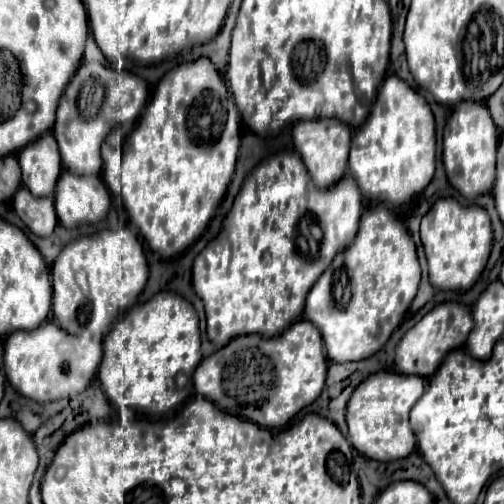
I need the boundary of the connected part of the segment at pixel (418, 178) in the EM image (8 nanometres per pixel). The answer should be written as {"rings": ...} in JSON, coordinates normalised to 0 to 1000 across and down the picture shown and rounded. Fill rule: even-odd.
{"rings":[[[770,151],[750,183],[726,246],[698,278],[690,341],[702,349],[726,397],[790,413],[853,365],[861,349],[861,325],[865,258],[845,194],[825,187],[790,151]]]}

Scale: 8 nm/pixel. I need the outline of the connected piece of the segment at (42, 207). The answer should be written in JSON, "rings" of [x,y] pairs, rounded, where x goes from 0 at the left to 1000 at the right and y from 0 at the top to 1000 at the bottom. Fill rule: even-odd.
{"rings":[[[40,373],[28,389],[28,417],[40,437],[71,464],[99,468],[115,444],[103,393],[75,393],[56,373]]]}

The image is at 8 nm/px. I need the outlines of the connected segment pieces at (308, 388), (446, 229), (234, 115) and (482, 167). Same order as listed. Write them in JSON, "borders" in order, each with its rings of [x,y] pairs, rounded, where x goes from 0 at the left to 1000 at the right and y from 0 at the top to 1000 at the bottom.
{"borders":[[[[611,635],[579,643],[563,663],[536,671],[532,679],[544,679],[544,698],[552,698],[544,718],[544,770],[536,774],[536,790],[520,806],[488,806],[476,821],[516,849],[556,849],[567,845],[599,810],[607,810],[635,786],[635,778],[643,774],[651,718],[639,690],[639,667],[631,651],[623,651],[623,643],[615,643]]],[[[873,393],[837,433],[833,468],[853,532],[853,563],[869,575],[925,579],[952,552],[976,496],[972,429],[952,409],[917,409],[901,393]]],[[[393,115],[385,123],[373,123],[373,127],[357,127],[349,131],[345,139],[337,139],[313,167],[310,183],[304,183],[302,194],[298,194],[298,206],[290,210],[282,234],[274,238],[270,254],[264,256],[262,266],[248,274],[240,286],[238,298],[212,296],[212,278],[220,272],[220,264],[206,278],[200,292],[200,308],[204,315],[204,355],[220,379],[222,385],[238,385],[244,397],[246,413],[254,425],[256,440],[266,446],[278,464],[286,468],[286,476],[294,480],[294,488],[302,492],[302,500],[310,500],[321,516],[341,514],[355,508],[361,500],[367,502],[379,488],[401,468],[405,456],[413,452],[413,440],[425,433],[429,425],[429,413],[437,409],[452,369],[456,369],[456,357],[460,357],[460,345],[464,345],[464,333],[468,333],[468,310],[472,310],[472,290],[476,290],[476,226],[460,202],[460,190],[452,190],[452,175],[448,167],[440,163],[437,147],[429,143],[425,127],[413,119],[413,115]]],[[[925,198],[913,202],[881,254],[881,337],[889,361],[929,397],[964,385],[980,369],[984,353],[984,294],[988,294],[988,254],[980,250],[972,222],[960,206]]]]}

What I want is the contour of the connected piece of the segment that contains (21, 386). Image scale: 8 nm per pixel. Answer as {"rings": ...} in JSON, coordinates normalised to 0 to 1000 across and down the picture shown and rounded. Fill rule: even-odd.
{"rings":[[[87,639],[71,655],[36,655],[8,679],[8,742],[24,770],[71,798],[143,790],[171,774],[202,714],[202,683],[183,671],[123,659],[107,639]]]}

